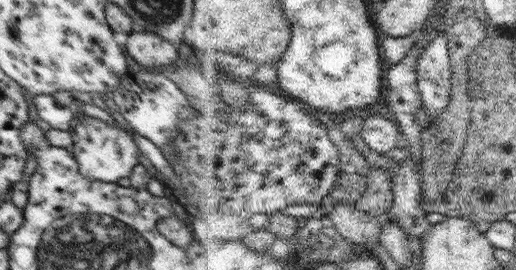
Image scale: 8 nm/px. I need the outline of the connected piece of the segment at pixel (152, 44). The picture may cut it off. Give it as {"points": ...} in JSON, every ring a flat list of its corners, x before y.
{"points":[[136,29,128,35,127,53,141,66,161,67,177,59,175,43,161,36,161,32,143,32]]}

